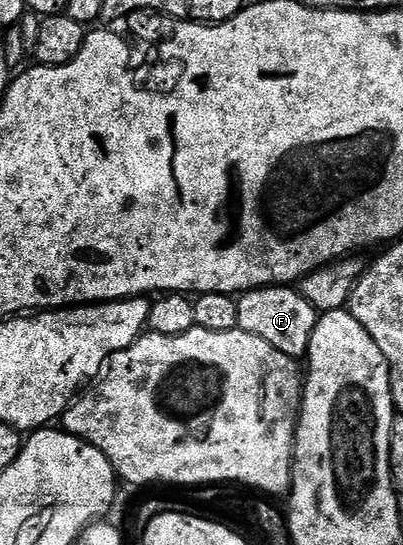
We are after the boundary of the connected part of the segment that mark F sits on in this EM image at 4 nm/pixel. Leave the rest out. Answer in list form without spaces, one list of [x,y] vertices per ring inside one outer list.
[[[268,285],[262,289],[248,289],[238,298],[237,323],[249,335],[265,339],[269,347],[277,347],[285,355],[296,359],[307,356],[307,348],[313,339],[313,331],[320,319],[320,312],[303,298],[298,288],[286,285]]]

